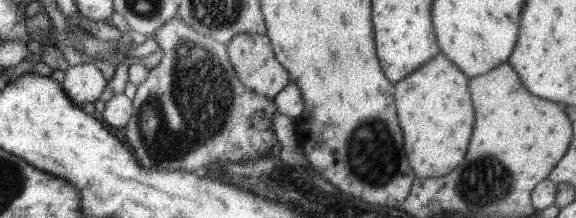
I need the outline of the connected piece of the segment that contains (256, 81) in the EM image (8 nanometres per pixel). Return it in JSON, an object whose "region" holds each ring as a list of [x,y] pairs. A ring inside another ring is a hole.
{"region":[[[241,32],[235,34],[226,44],[226,52],[239,81],[252,92],[273,99],[289,82],[289,74],[277,61],[270,39],[265,33],[250,34]]]}

